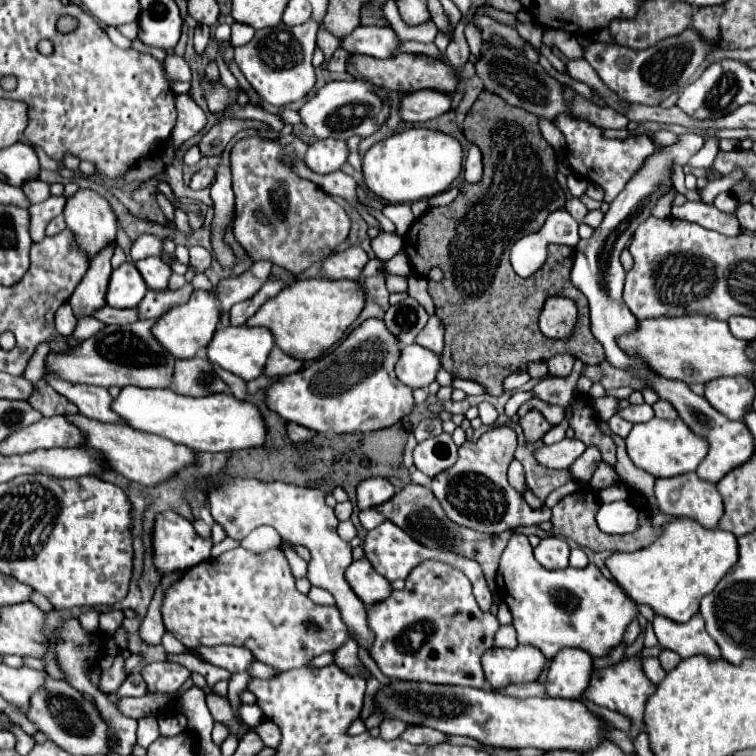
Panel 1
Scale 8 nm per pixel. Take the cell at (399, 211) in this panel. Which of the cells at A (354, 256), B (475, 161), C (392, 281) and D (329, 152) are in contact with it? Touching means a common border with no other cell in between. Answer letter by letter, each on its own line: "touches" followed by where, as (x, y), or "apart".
A: apart
B: apart
C: apart
D: apart

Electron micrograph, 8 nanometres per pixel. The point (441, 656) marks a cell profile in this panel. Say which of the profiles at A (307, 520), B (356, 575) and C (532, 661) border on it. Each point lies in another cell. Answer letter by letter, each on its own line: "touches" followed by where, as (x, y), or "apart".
A: touches (371, 629)
B: touches (381, 601)
C: touches (482, 666)

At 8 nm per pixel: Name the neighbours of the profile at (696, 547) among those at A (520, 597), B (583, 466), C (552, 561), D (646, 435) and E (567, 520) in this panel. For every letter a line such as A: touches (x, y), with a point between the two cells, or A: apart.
A: touches (624, 591)
B: apart
C: apart
D: apart
E: touches (639, 548)

